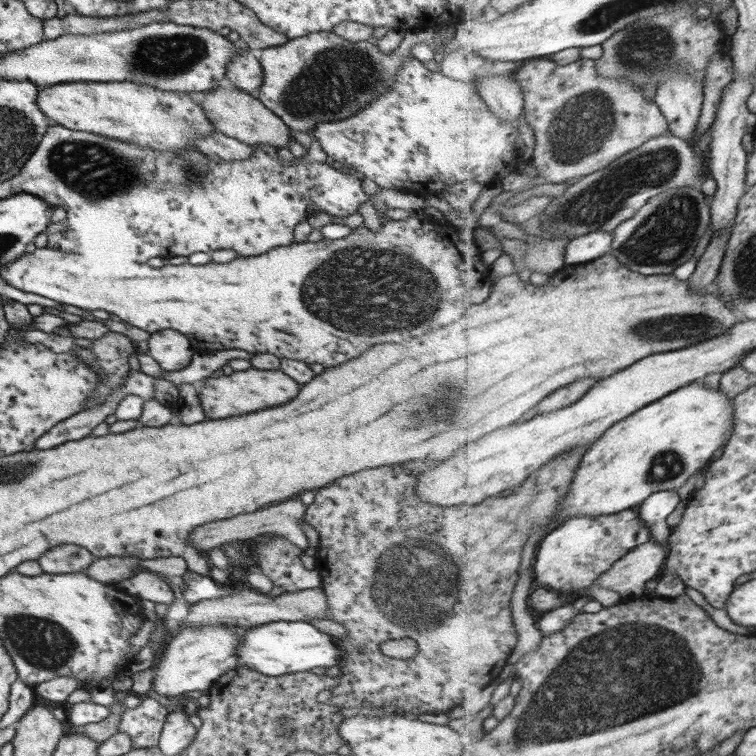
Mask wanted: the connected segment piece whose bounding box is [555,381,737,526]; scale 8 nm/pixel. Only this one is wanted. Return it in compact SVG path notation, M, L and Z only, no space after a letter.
M696 381L619 422L588 449L571 491L563 500L555 518L556 524L563 525L572 517L599 517L623 513L624 510L638 508L653 494L686 486L686 482L698 470L708 467L708 464L713 462L714 454L720 448L725 448L731 440L737 425L736 413L735 402L721 387L713 389L704 381Z

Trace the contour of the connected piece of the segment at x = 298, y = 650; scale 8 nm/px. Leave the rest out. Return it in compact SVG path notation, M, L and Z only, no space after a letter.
M306 621L270 622L256 627L248 627L237 648L238 667L250 667L260 674L275 677L290 673L302 673L312 668L339 666L343 652L331 635L320 632L316 626Z

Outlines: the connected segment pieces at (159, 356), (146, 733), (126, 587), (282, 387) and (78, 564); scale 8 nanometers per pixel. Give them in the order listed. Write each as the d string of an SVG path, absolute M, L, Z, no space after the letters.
M164 329L151 333L149 355L166 372L179 371L190 365L196 353L189 338L177 330Z
M143 696L140 706L124 711L119 730L132 739L134 749L157 746L168 714L160 702Z
M141 570L133 578L124 580L116 586L140 600L164 605L170 605L174 600L174 593L170 586L160 576L151 574L150 571Z
M236 370L230 375L222 375L216 379L210 376L204 379L205 385L198 393L202 410L208 419L228 418L237 414L248 414L272 406L280 406L290 402L298 392L300 386L292 382L290 376L279 370Z
M56 546L37 560L44 573L69 574L84 572L96 557L82 546Z

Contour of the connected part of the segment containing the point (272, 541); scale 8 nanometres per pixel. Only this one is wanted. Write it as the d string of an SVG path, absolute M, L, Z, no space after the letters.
M270 535L268 542L261 542L254 551L259 558L260 573L266 575L284 593L294 594L298 590L319 588L322 578L319 571L306 570L300 555L304 550L292 544L285 536Z

